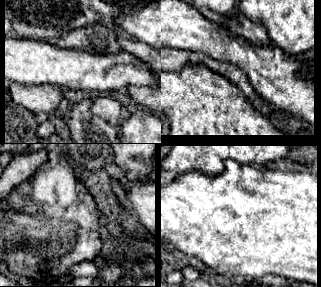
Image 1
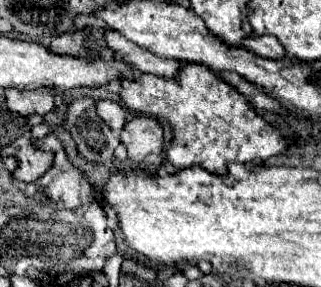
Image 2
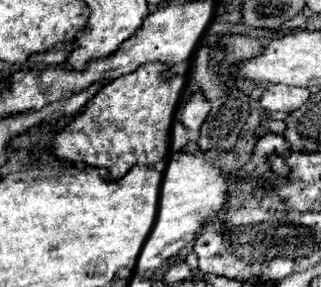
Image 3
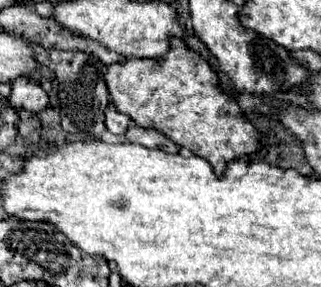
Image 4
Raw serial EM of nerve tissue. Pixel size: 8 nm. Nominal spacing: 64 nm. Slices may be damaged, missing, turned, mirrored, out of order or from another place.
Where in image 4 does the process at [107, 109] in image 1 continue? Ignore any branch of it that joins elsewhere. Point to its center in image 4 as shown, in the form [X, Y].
[117, 124]

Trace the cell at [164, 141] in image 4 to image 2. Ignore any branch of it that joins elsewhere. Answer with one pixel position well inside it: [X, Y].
[143, 137]

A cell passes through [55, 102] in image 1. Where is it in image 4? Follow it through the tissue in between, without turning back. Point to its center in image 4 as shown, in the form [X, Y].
[28, 95]

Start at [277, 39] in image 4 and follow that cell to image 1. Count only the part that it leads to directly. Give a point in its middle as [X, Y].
[304, 6]

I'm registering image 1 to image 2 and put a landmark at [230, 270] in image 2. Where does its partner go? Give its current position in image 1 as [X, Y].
[226, 274]

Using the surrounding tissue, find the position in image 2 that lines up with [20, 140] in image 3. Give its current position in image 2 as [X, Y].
[307, 138]

